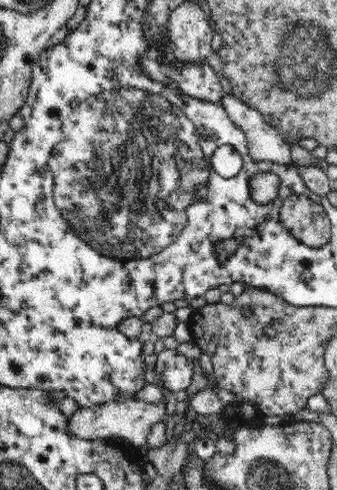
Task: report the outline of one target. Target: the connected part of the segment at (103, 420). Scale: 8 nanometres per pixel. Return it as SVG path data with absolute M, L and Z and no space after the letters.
M120 401L120 403L106 403L94 409L86 407L76 410L70 416L68 432L71 437L78 437L83 441L106 440L108 438L122 438L129 444L142 447L147 445L150 427L161 423L167 415L166 401L163 403L146 403L144 401Z

